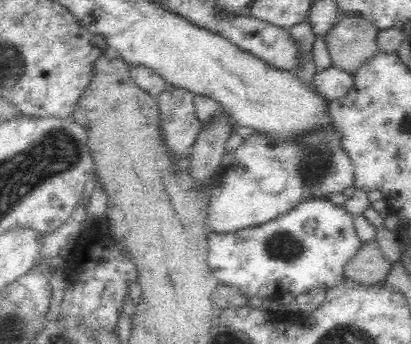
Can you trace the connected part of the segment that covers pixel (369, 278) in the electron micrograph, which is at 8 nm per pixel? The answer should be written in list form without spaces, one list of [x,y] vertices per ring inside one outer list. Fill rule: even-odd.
[[[370,241],[364,243],[354,259],[346,265],[344,274],[361,285],[380,285],[385,283],[395,263],[386,257],[377,241]]]

